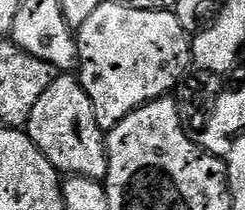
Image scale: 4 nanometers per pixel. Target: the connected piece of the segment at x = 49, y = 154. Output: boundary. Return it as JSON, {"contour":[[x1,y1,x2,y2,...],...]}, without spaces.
{"contour":[[58,75,51,80,36,107,32,107,32,115,28,115,24,131,59,174,87,177,93,181,105,178,108,171,106,133,96,123,92,103,77,76]]}

